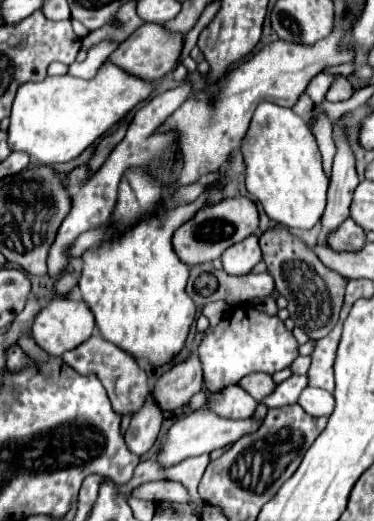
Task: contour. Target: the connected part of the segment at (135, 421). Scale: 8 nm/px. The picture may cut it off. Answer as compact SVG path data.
M150 393L144 405L132 415L130 427L126 431L128 449L136 455L144 455L154 445L160 425L162 425L162 409Z

